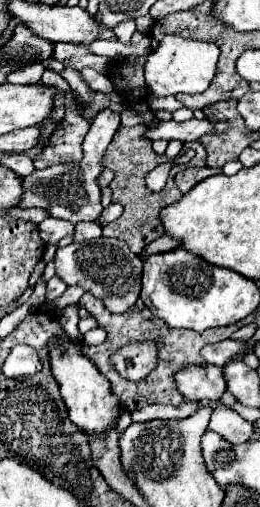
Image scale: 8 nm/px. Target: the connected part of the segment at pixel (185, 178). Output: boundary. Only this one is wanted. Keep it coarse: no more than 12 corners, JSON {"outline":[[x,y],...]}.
{"outline":[[209,166],[183,168],[175,184],[181,192],[191,190],[197,182],[221,174]]}

